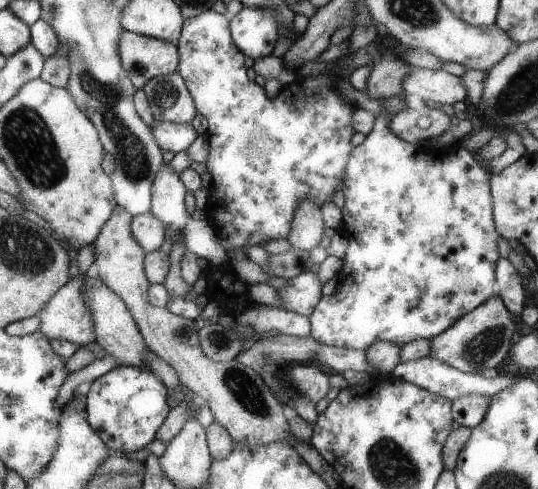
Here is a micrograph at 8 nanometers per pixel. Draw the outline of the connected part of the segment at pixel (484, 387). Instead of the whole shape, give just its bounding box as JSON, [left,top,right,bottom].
[388,355,520,402]

